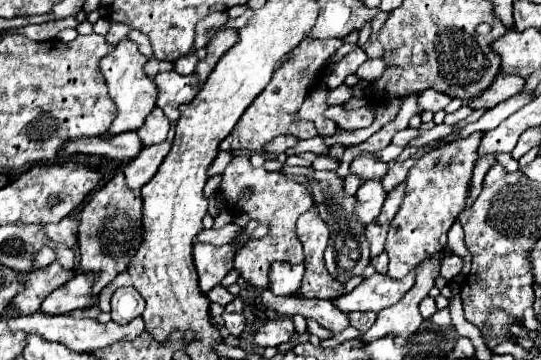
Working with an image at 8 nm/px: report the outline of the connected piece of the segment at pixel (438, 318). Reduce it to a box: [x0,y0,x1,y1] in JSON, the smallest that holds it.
[430,307,452,329]

